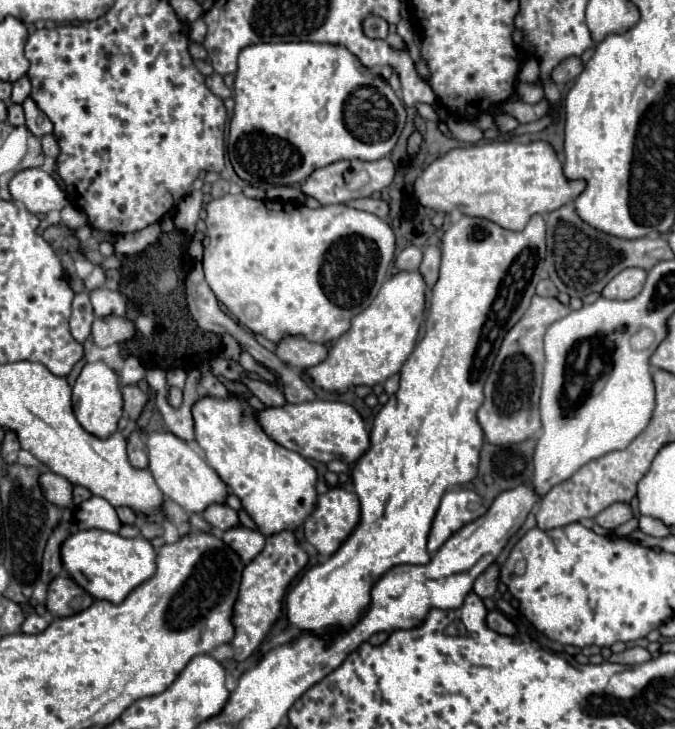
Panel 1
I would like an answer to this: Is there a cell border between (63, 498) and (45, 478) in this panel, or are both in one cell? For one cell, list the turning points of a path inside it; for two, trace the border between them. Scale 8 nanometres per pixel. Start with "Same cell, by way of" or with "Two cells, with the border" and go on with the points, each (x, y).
Same cell, by way of (61, 490)

